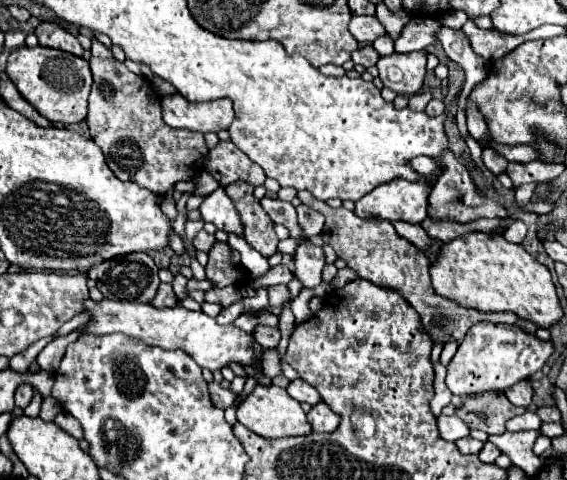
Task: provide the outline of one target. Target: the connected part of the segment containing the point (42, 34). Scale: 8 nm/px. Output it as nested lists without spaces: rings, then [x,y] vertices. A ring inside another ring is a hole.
[[[42,21],[42,23],[36,27],[34,33],[36,33],[40,45],[44,45],[44,47],[62,49],[62,51],[68,51],[68,53],[74,53],[74,55],[82,55],[82,53],[84,53],[84,49],[82,49],[82,45],[78,43],[76,35],[68,33],[66,29],[62,29],[62,27],[56,25],[56,23],[46,23],[46,21]]]

